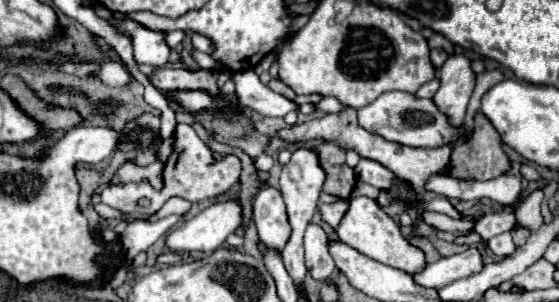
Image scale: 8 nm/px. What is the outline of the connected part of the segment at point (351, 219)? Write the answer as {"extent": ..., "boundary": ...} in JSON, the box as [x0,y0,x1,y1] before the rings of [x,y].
{"extent":[336,196,426,274],"boundary":[[[358,196],[358,198],[348,200],[348,210],[342,216],[336,234],[338,234],[338,238],[342,242],[348,242],[348,246],[360,250],[362,254],[366,254],[370,258],[376,258],[378,262],[382,262],[386,266],[400,268],[400,270],[404,270],[408,274],[414,274],[416,270],[422,270],[426,266],[422,250],[412,246],[400,234],[400,226],[376,204],[376,200],[370,200],[366,196]]]}

